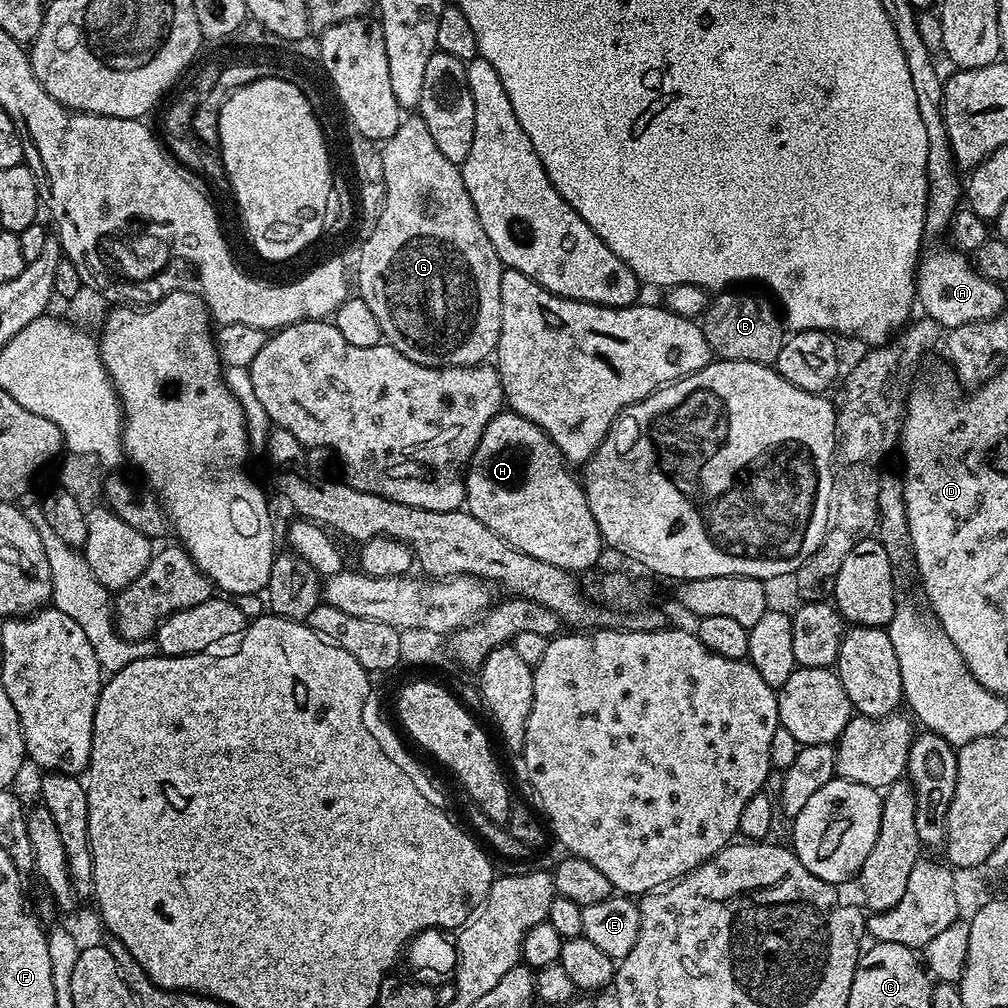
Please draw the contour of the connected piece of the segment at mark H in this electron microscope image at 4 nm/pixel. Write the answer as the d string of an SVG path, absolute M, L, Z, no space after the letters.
M501 410L490 426L482 430L482 438L462 477L466 510L478 518L482 526L494 530L498 538L522 550L522 554L530 554L530 558L538 558L538 562L550 562L550 566L558 566L567 572L581 574L599 562L600 555L606 552L606 545L600 537L598 524L594 522L594 514L590 514L581 481L577 477L575 480L568 471L569 465L558 446L554 446L552 439L537 424L522 418L517 412Z

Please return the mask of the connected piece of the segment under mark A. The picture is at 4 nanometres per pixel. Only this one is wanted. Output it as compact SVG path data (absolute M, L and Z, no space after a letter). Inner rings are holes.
M945 246L941 252L923 253L916 270L916 299L924 307L923 315L935 320L941 329L951 330L959 324L993 320L1004 309L1004 288L988 280L974 266L973 261L963 252Z

